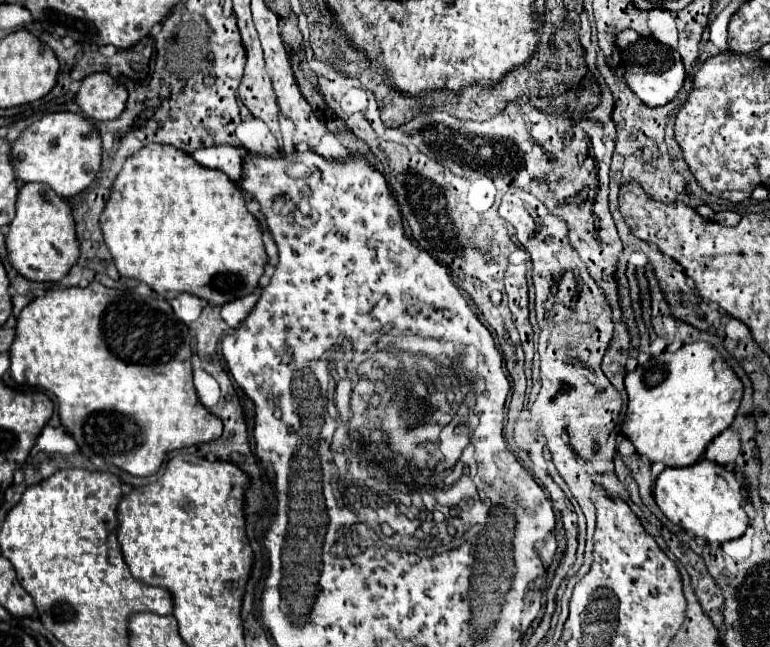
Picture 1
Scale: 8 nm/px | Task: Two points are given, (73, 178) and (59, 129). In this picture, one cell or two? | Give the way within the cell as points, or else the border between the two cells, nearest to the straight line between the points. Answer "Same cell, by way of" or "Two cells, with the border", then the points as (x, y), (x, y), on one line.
Same cell, by way of (72, 123)

